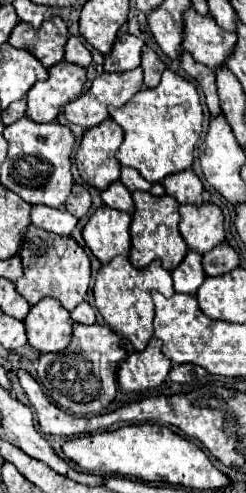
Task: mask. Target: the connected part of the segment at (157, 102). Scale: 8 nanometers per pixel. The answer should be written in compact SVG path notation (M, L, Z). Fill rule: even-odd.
M165 70L159 86L137 92L121 108L111 108L111 118L125 132L117 150L119 164L135 168L145 180L161 182L165 176L183 172L193 164L193 150L201 134L203 110L195 84L179 74Z

